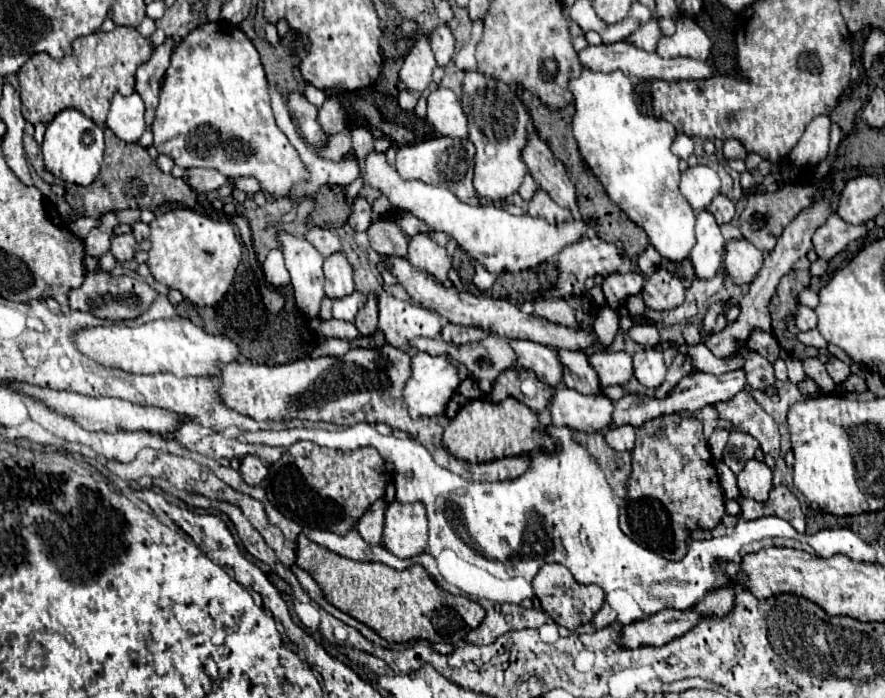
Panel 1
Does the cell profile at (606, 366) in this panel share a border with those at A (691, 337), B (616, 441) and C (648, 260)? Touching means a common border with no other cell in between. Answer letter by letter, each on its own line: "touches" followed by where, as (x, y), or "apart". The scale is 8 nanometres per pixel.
A: apart
B: apart
C: apart

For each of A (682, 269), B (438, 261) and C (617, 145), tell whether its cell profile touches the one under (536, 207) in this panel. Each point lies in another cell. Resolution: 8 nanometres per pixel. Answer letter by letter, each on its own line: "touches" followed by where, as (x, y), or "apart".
A: apart
B: apart
C: apart

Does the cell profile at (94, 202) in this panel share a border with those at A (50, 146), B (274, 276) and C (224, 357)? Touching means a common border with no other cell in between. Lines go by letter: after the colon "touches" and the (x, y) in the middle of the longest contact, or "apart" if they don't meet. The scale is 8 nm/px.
A: touches (101, 162)
B: apart
C: apart

